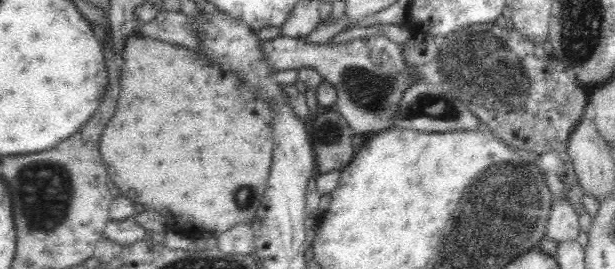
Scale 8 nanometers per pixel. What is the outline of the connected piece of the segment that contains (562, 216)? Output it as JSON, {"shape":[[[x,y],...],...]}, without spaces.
{"shape":[[[568,197],[553,199],[547,237],[557,242],[558,245],[561,241],[577,241],[580,230],[578,219]]]}

